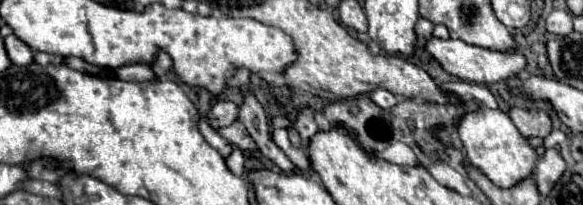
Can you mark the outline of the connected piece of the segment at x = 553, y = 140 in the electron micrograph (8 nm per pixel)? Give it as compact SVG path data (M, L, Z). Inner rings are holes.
M555 129L555 131L551 131L551 135L549 135L549 137L545 137L545 139L543 139L543 149L559 146L565 141L567 141L567 139L565 139L565 133L563 133L563 131L559 131L559 129Z

